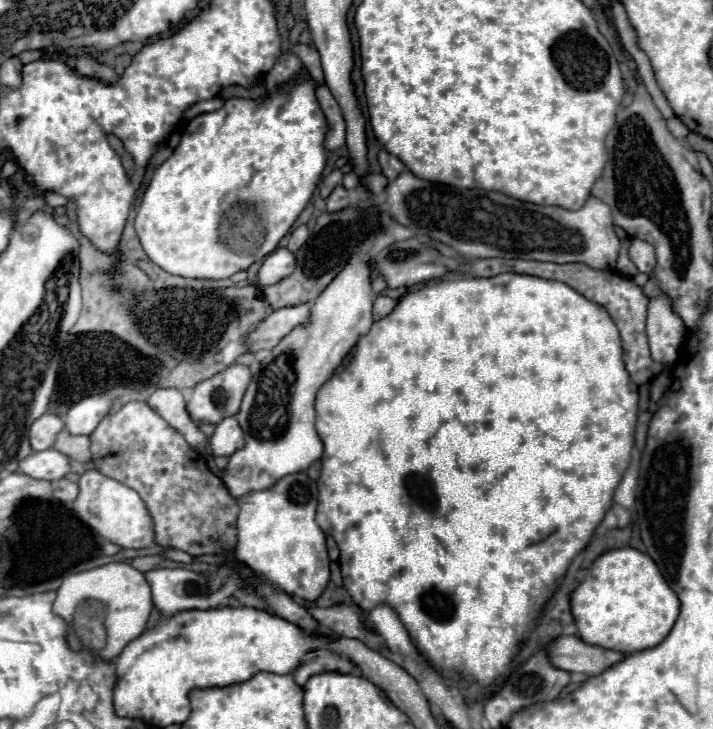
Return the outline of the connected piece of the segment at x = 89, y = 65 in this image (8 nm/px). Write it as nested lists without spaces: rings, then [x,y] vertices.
[[[88,55],[78,57],[78,61],[76,61],[76,73],[78,73],[78,75],[82,75],[82,77],[98,79],[98,81],[108,83],[108,85],[112,85],[112,83],[116,83],[116,81],[118,81],[118,75],[114,73],[114,69],[112,69],[112,67],[106,67],[106,65],[102,65],[102,63],[98,63],[98,61],[90,59]]]

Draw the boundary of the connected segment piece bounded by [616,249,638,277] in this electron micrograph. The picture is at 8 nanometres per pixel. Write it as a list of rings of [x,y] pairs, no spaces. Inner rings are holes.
[[[626,249],[620,251],[620,257],[618,257],[618,265],[616,265],[616,269],[618,269],[622,275],[626,275],[626,277],[636,277],[636,275],[638,275],[638,269],[636,269],[636,265],[628,259]]]

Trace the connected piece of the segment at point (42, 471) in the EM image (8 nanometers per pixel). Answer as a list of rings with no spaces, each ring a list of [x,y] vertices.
[[[56,449],[38,451],[20,461],[20,473],[30,475],[34,479],[58,481],[70,473],[70,459]]]

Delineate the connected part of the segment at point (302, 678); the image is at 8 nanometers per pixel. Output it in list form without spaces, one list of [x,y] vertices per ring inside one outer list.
[[[310,649],[306,655],[300,659],[298,667],[292,671],[294,681],[302,687],[312,675],[326,673],[326,671],[338,671],[338,673],[354,673],[360,675],[356,665],[348,661],[346,657],[330,651],[330,649]]]

